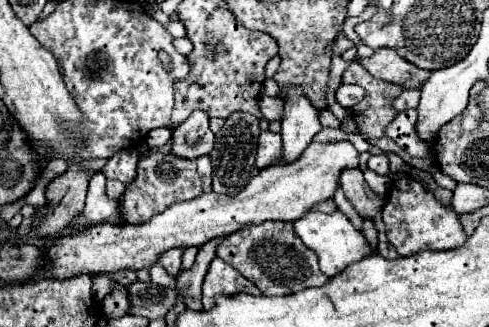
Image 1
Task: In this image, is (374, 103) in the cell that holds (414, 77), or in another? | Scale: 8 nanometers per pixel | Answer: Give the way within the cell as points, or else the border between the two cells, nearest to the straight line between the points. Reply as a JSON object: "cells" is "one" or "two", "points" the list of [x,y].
{"cells":"two","points":[[356,61],[362,64],[363,68],[366,68],[371,76],[399,84],[403,86],[404,90]]}

